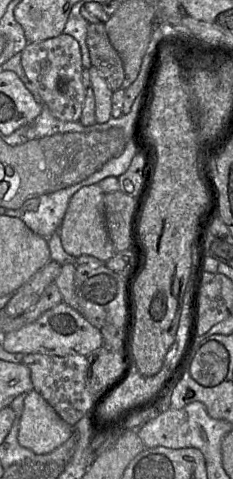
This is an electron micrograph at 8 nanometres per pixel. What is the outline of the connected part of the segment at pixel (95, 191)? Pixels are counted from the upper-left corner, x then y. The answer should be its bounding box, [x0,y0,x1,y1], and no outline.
[60,184,116,262]

